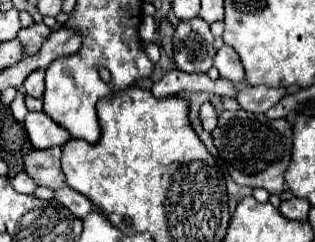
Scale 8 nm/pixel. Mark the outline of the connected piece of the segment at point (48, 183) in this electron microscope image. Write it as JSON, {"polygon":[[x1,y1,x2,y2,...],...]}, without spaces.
{"polygon":[[61,147,31,151,25,157,25,173,43,187,61,189,65,185,61,169]]}

